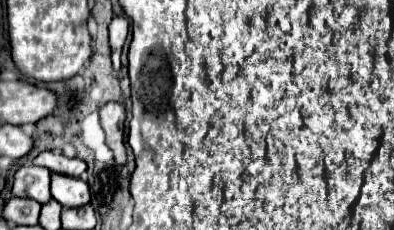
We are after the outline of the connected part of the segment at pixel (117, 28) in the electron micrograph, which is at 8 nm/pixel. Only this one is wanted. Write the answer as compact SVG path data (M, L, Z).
M125 16L113 18L113 22L109 26L109 44L111 44L111 60L113 60L115 72L119 72L119 68L121 68L119 56L121 56L121 48L125 44L125 40L127 40L127 32L129 32L127 18Z

